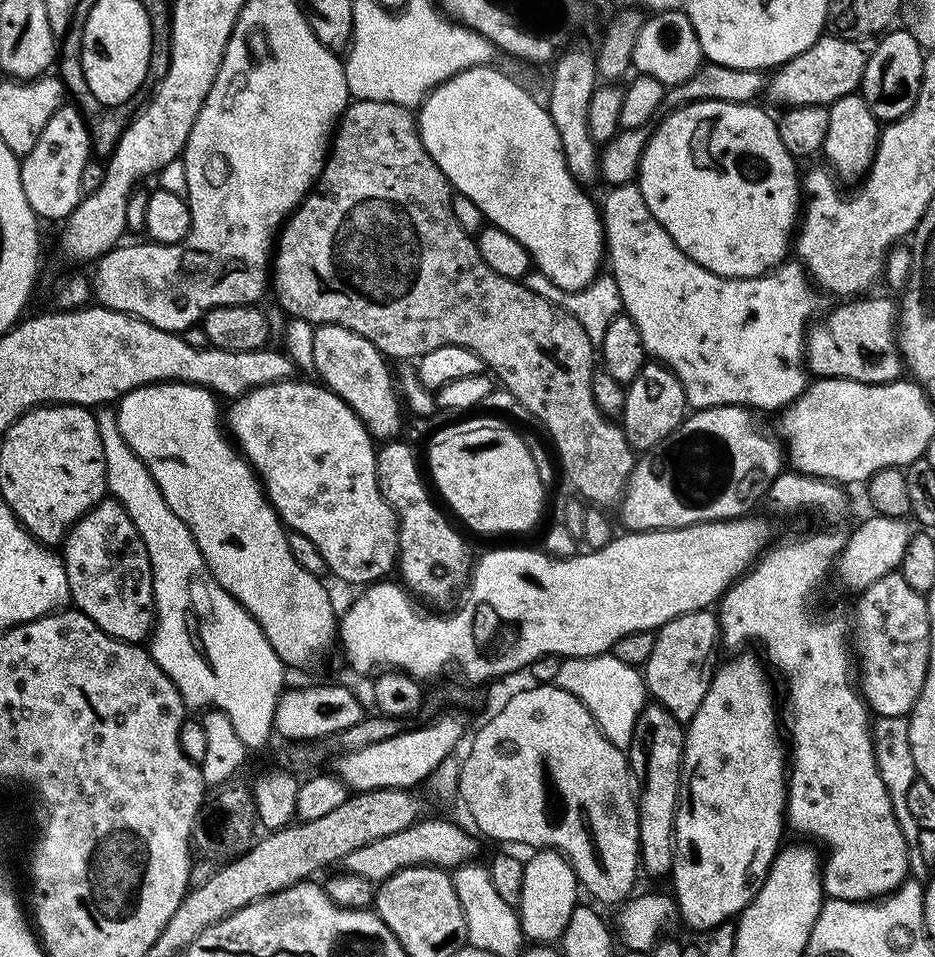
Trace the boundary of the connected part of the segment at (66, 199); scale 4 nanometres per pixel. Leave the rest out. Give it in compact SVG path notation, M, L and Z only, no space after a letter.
M65 103L46 122L34 150L20 161L22 190L26 190L26 202L41 221L63 222L79 206L82 199L80 187L84 184L84 171L88 168L88 156L93 155L92 143L88 137L88 121L75 103Z

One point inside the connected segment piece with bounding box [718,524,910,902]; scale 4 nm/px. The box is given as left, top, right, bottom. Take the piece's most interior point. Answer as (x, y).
(835, 793)

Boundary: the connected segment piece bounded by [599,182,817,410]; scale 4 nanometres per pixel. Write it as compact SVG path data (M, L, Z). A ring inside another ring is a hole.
M639 183L614 184L607 190L604 204L602 200L599 205L600 218L604 221L606 260L612 263L610 275L621 294L623 315L629 316L638 334L642 334L645 353L653 361L665 364L680 379L689 409L739 404L753 409L783 410L797 400L810 383L805 368L806 329L813 319L817 295L804 265L784 262L762 276L727 280L691 260L666 234L658 218L650 214Z

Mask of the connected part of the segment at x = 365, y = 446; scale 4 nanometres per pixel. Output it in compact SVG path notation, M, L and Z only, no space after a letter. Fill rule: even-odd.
M296 379L279 380L233 399L232 409L226 412L227 431L260 477L273 510L291 531L306 534L318 546L333 577L359 586L383 581L387 577L384 575L397 567L400 530L392 505L385 502L380 492L376 477L377 449L372 448L374 437L342 397L335 396L319 382L307 384Z

